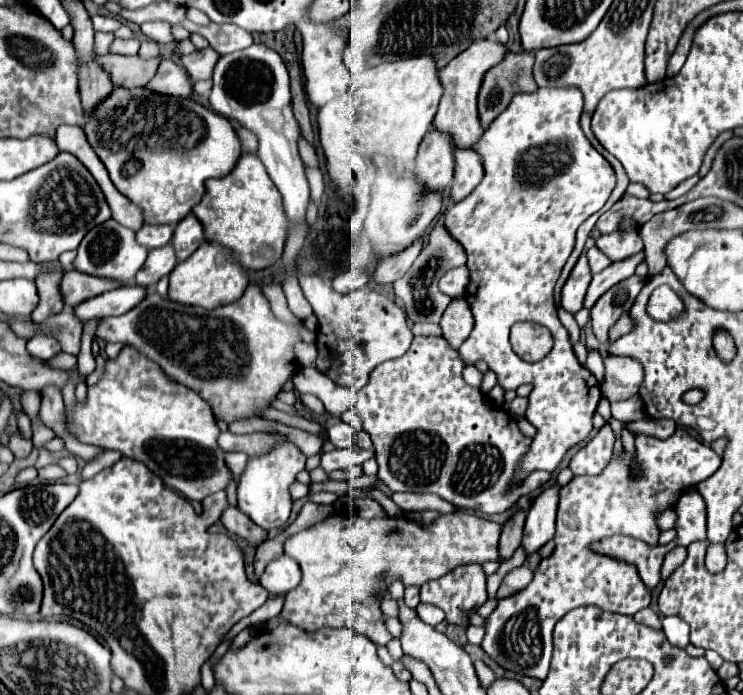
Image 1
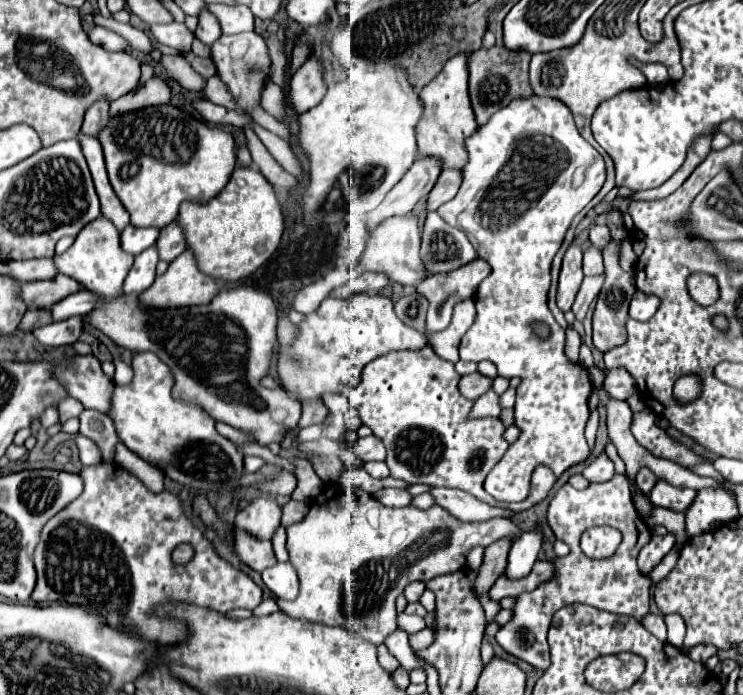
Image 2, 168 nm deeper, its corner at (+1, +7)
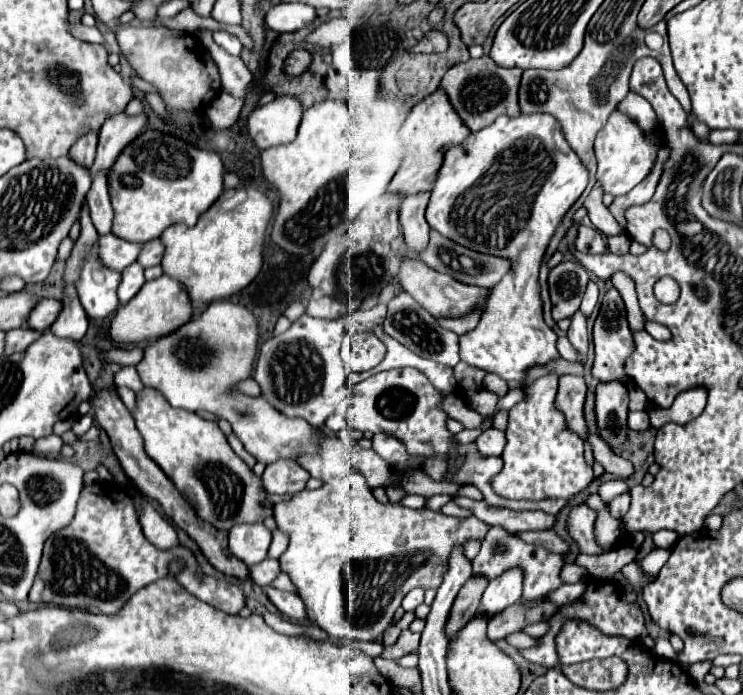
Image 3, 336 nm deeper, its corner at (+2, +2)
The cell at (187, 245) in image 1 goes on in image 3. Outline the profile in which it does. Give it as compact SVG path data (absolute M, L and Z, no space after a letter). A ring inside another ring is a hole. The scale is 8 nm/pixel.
M153 239L149 243L143 245L141 249L141 255L139 255L139 263L143 267L153 267L153 265L159 265L161 259L163 259L163 253L165 253L165 245L161 239Z

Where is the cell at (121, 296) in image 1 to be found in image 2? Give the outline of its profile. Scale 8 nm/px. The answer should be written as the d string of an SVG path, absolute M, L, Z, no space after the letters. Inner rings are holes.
M80 290L80 292L74 292L70 296L66 296L64 300L56 302L54 306L50 306L50 312L52 312L52 320L66 320L70 316L86 316L94 304L98 302L98 296L88 292L88 290Z

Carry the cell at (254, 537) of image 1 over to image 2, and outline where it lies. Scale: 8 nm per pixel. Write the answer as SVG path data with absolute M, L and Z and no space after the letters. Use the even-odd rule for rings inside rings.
M238 528L234 530L234 550L236 550L240 562L250 566L256 572L262 572L276 564L276 556L274 556L270 542L256 540L254 536L250 538L246 532L242 532Z

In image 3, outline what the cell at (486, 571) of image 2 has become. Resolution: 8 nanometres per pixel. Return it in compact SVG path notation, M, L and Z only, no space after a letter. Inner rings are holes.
M471 577L459 591L449 621L447 621L447 637L453 637L459 629L463 629L469 619L475 617L479 609L479 597L483 597L483 589L489 585L489 581L483 581L483 577Z

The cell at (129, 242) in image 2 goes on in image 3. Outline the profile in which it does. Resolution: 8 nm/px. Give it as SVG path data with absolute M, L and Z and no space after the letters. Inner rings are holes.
M103 235L99 237L99 259L103 261L103 265L121 271L127 265L131 265L133 261L137 261L139 253L141 253L141 243L131 243L125 239L111 235Z

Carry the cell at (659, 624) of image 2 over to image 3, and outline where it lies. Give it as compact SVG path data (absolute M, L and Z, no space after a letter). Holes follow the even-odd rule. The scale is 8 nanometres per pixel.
M657 637L657 639L655 639L655 653L657 653L659 657L665 657L665 659L671 659L671 661L675 661L675 649L671 647L669 639Z

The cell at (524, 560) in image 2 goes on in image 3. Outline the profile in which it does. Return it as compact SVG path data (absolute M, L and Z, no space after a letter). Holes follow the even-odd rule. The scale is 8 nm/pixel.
M509 569L507 573L499 575L495 581L489 583L489 587L483 593L479 609L491 617L503 611L505 607L517 603L521 593L523 593L523 569Z

